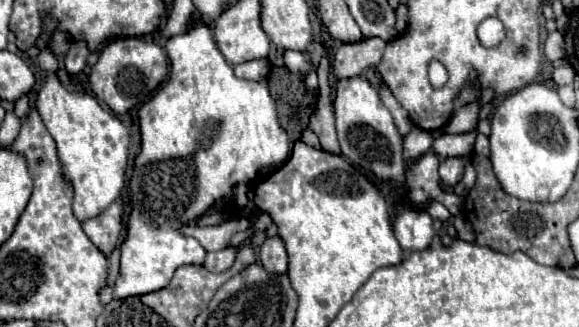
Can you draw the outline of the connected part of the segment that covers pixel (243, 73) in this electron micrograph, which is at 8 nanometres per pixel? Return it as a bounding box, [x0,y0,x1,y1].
[234,59,270,81]

